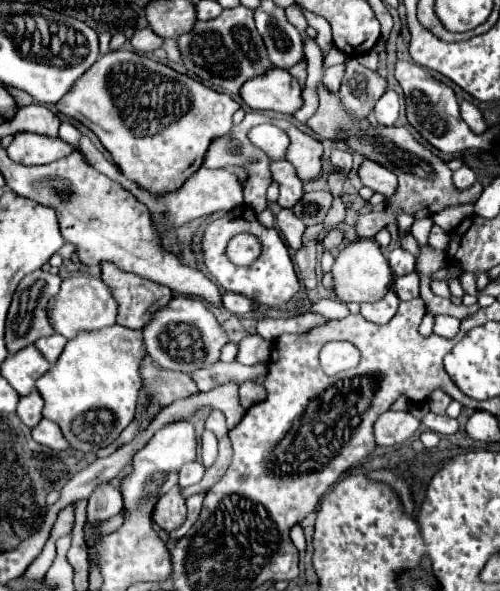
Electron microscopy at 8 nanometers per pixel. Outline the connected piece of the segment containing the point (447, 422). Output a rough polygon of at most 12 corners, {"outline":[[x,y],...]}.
{"outline":[[427,413],[423,425],[441,435],[453,435],[459,423],[447,415]]}

